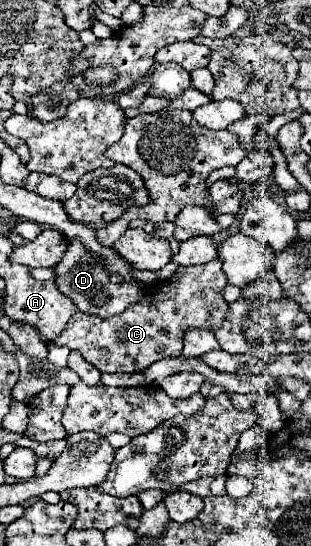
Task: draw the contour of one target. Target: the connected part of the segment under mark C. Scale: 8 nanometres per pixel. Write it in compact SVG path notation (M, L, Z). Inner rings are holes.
M215 258L207 264L179 268L179 272L165 280L149 286L149 300L129 306L123 314L113 318L97 318L77 312L65 326L65 330L47 344L67 346L79 352L89 364L97 366L107 374L121 372L143 372L153 362L181 356L185 330L199 328L215 332L227 314L227 302L221 296L227 280L221 270L221 260Z

